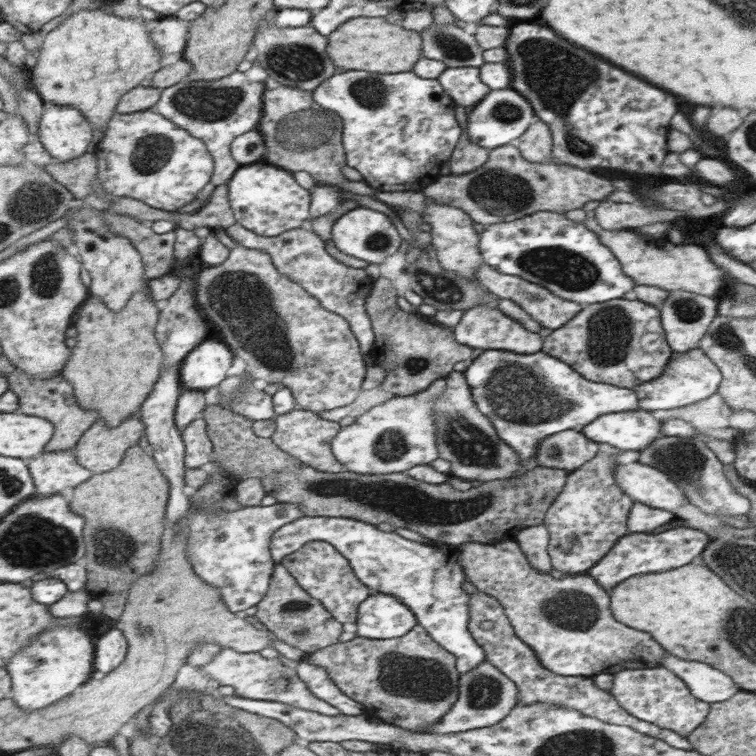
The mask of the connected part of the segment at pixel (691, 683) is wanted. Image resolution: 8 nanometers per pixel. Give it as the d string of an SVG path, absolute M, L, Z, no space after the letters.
M666 654L661 666L674 671L696 698L710 704L730 700L740 690L733 678L700 661Z

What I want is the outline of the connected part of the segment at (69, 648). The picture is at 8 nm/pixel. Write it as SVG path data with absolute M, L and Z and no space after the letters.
M80 624L58 625L41 635L32 642L32 646L18 651L7 666L13 678L13 691L16 692L14 699L30 712L48 708L84 686L94 674L94 658L97 657L94 638L82 630Z

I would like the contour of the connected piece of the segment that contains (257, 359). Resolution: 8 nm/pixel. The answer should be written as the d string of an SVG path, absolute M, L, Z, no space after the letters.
M237 246L222 265L205 269L198 277L200 304L220 326L226 342L243 358L254 378L266 380L292 391L299 408L319 415L323 411L352 404L360 392L366 374L366 364L360 356L356 334L343 317L326 310L314 295L292 279L280 274L263 250Z

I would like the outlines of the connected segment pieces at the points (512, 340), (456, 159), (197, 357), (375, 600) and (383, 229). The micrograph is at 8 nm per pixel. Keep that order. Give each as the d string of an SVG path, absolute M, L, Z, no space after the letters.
M474 306L463 312L460 322L453 328L455 339L463 345L484 350L509 350L516 354L534 354L543 350L544 338L529 331L518 321L505 315L499 308Z
M464 133L456 149L451 154L449 163L451 175L468 174L476 168L480 168L488 161L489 151L474 144L470 137Z
M204 342L183 362L180 370L184 387L192 390L214 391L226 381L234 364L234 352L222 342Z
M372 592L360 606L355 638L386 640L404 637L419 624L414 611L399 598L383 592Z
M361 206L343 214L334 223L331 239L340 252L359 258L368 264L379 265L384 262L385 258L394 254L402 242L392 220L386 214Z

